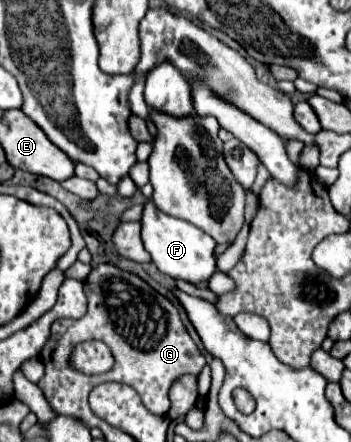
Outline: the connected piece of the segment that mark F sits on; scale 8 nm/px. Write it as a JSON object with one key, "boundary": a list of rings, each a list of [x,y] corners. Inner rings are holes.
{"boundary":[[[152,200],[146,202],[140,224],[142,224],[144,248],[150,252],[152,262],[158,266],[158,270],[168,274],[170,278],[184,280],[190,284],[200,284],[200,282],[208,282],[210,276],[218,270],[216,254],[214,254],[216,240],[212,236],[204,234],[204,230],[192,226],[186,220],[160,212]]]}

